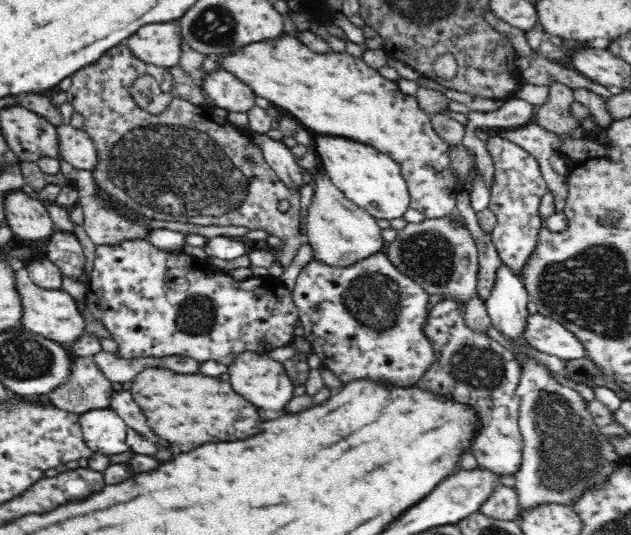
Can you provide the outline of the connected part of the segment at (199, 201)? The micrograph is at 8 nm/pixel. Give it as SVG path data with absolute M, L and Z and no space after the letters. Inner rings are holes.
M122 41L120 45L113 46L112 49L106 50L99 57L97 62L85 66L78 70L73 76L70 76L73 84L71 88L66 92L66 100L73 106L76 112L79 112L83 117L83 126L84 130L88 137L94 142L96 151L97 151L97 164L93 167L92 177L94 178L96 186L105 196L108 196L115 204L124 206L125 208L132 209L133 211L140 212L147 216L154 216L156 218L167 218L172 222L182 222L190 223L201 226L219 226L219 227L243 227L246 228L249 232L253 231L263 231L271 236L277 236L281 240L281 245L272 250L272 253L275 256L275 263L278 264L281 268L289 268L297 256L297 250L301 248L306 242L306 237L300 233L300 221L299 221L299 192L293 192L289 190L281 179L275 174L275 171L269 166L269 163L265 160L265 155L263 155L263 149L259 145L253 142L253 139L248 136L247 133L244 133L234 125L232 125L226 117L221 117L215 114L214 109L207 108L206 106L194 105L191 101L185 100L183 98L172 98L167 110L161 112L161 114L149 114L144 110L141 110L133 99L130 97L131 94L131 84L135 78L139 78L139 75L149 74L157 80L160 90L167 94L170 93L173 88L173 79L171 79L169 71L167 68L161 66L149 65L141 62L136 56L133 56L133 53L129 50L129 47L126 45L126 41ZM281 200L288 200L289 208L288 210L280 210L279 202Z

